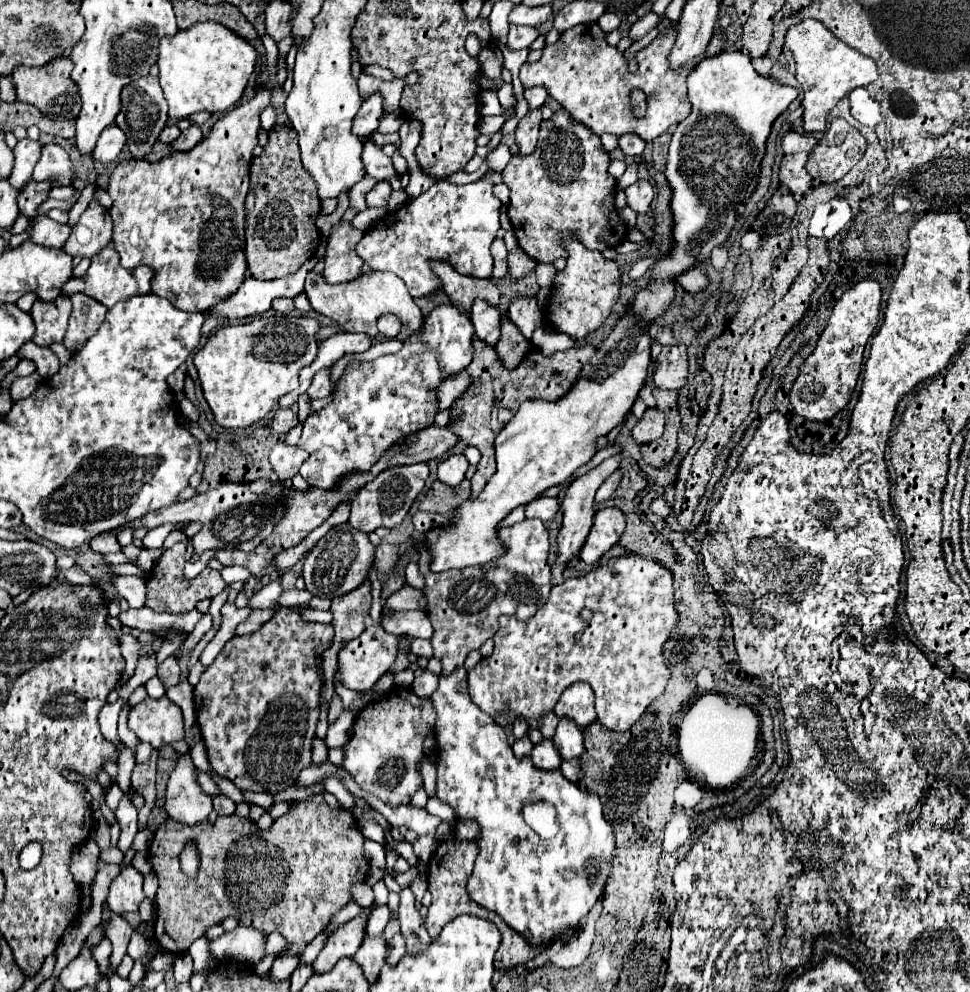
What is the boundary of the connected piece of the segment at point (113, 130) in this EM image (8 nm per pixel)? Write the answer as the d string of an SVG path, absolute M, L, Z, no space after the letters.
M110 125L108 129L104 129L100 133L100 139L98 139L98 143L92 151L94 161L100 161L100 163L114 161L120 155L120 151L124 147L124 141L126 141L124 131L120 131L118 125Z

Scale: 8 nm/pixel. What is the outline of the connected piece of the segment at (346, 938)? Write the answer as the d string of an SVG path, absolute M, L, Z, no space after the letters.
M358 915L352 921L340 925L328 937L326 947L314 961L316 973L324 973L324 971L332 969L332 965L336 965L336 961L340 957L352 957L358 951L358 947L364 941L364 935L366 935L366 919L368 919L366 915Z

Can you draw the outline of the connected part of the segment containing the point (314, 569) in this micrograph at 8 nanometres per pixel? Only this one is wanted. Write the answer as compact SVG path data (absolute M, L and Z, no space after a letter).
M342 523L342 525L334 527L334 529L330 529L318 541L318 545L310 551L310 555L308 555L306 563L304 563L304 569L302 569L306 589L312 595L324 597L324 599L342 597L342 595L354 591L358 585L362 585L366 581L372 559L374 559L374 545L368 541L368 535L358 533L348 523Z

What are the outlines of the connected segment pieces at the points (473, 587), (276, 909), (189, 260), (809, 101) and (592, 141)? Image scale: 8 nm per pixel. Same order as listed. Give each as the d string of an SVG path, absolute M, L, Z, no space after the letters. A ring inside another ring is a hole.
M524 519L512 527L500 529L500 541L508 553L486 565L452 569L432 573L428 569L430 553L420 551L418 567L426 579L424 595L428 599L428 617L434 627L430 639L434 657L442 663L442 673L452 673L464 665L470 651L480 649L482 643L498 631L498 617L502 613L520 619L532 617L550 595L550 565L548 565L548 531L540 519Z
M322 795L296 803L288 815L274 821L272 831L262 831L256 827L256 823L244 821L238 815L218 817L212 825L208 819L196 825L166 819L150 843L150 861L158 877L158 893L154 899L154 937L164 951L186 953L198 937L204 937L208 927L214 927L232 915L240 921L240 925L252 925L254 929L268 933L278 931L290 943L288 953L302 953L304 947L328 925L332 915L336 915L352 899L350 887L364 881L368 861L364 859L362 845L364 837L354 815L348 811L330 809ZM188 839L196 839L196 849L200 855L200 869L194 877L182 873L178 865L178 857Z
M258 87L254 97L248 99L246 103L238 105L236 109L228 111L210 131L210 137L204 139L200 145L196 145L196 149L190 151L176 151L172 155L168 155L166 159L162 159L160 163L150 163L150 161L138 161L138 159L128 159L128 161L118 161L112 177L110 177L110 187L108 193L114 199L114 207L112 207L112 221L114 221L114 245L116 251L120 253L120 261L126 269L138 267L138 265L148 265L156 271L154 279L152 279L152 289L158 297L164 297L168 301L172 301L172 305L180 311L186 313L204 313L206 309L210 309L212 305L220 303L222 299L230 297L236 293L236 289L242 285L244 275L246 275L246 261L244 261L244 199L250 187L250 161L252 161L252 151L258 143L258 131L260 131L260 113L270 105L270 91L266 87ZM208 153L216 155L216 163L208 163Z
M804 19L798 25L792 25L786 35L786 45L794 53L796 59L796 79L804 89L804 129L808 133L812 131L824 131L826 119L830 111L836 107L836 103L848 95L856 87L866 87L868 83L878 79L876 63L862 55L860 51L848 47L842 43L830 29L824 27L822 21L816 19Z
M566 109L556 111L548 121L542 121L536 151L532 155L512 155L504 169L504 183L510 189L508 217L514 225L514 235L518 245L536 261L552 263L566 251L560 249L560 237L566 233L576 233L586 249L602 251L606 247L616 247L626 237L626 227L622 225L618 211L614 207L616 179L608 173L610 157L602 149L600 137L588 127L574 121Z

